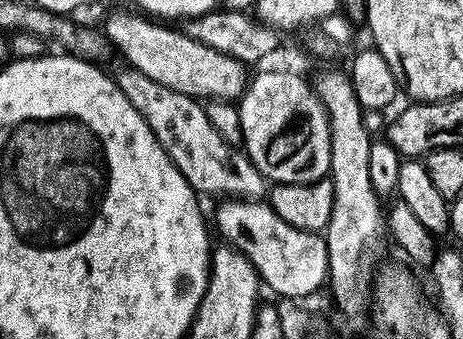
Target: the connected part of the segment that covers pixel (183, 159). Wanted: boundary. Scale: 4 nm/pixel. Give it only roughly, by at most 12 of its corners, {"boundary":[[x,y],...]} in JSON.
{"boundary":[[135,67],[112,78],[195,191],[261,200],[268,180],[197,98]]}

